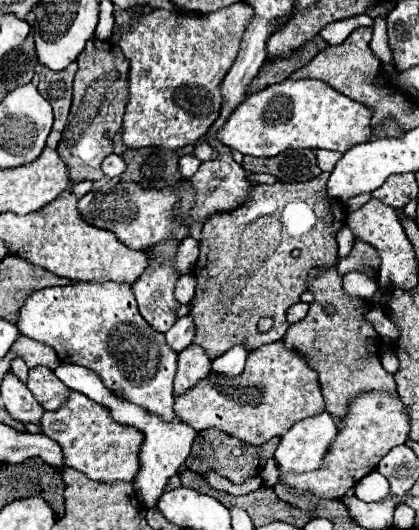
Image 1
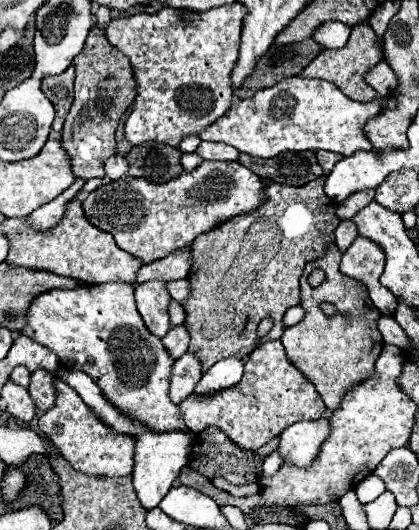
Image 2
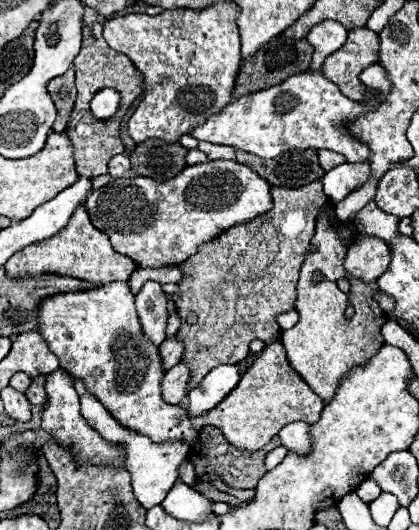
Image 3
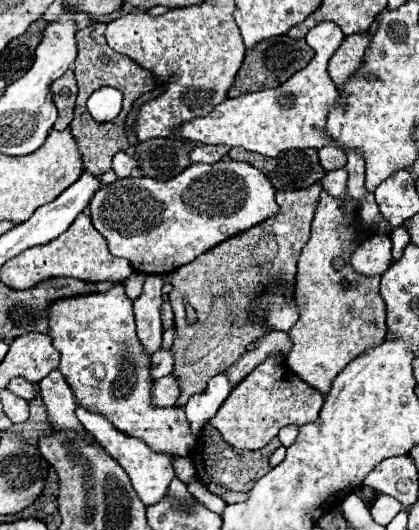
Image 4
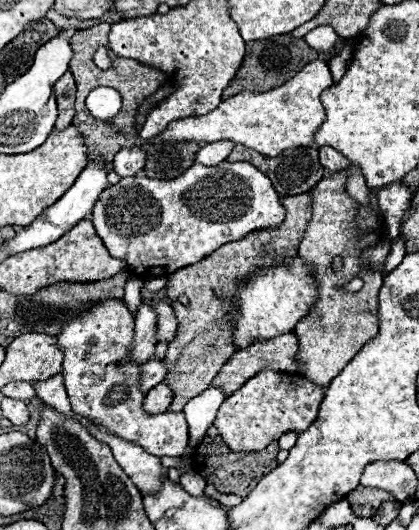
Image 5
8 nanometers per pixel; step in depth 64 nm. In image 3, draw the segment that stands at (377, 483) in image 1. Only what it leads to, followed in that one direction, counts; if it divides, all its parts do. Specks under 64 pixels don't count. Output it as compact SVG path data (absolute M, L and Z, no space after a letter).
M366 480L366 482L362 482L360 486L358 486L358 490L356 490L356 494L364 500L364 502L372 502L374 498L378 498L380 496L380 488L372 482L372 480Z

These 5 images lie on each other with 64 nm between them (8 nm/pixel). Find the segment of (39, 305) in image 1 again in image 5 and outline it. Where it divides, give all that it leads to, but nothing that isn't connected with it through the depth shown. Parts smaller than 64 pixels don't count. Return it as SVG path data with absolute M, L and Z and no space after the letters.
M106 300L86 312L80 312L76 318L72 318L64 330L58 334L58 346L64 352L64 386L72 404L72 412L78 416L84 416L92 420L94 424L102 426L108 434L124 438L128 442L134 442L142 446L148 454L154 456L182 456L186 446L188 446L188 426L184 420L182 412L164 412L158 416L146 416L142 410L144 394L140 392L138 380L140 380L140 366L136 364L118 364L128 356L128 350L132 346L132 336L134 336L134 318L128 312L124 302L118 300Z

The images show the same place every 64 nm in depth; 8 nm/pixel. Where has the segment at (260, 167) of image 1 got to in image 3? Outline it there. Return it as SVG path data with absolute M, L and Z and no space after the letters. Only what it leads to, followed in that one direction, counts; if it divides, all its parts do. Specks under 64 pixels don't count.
M236 150L234 160L250 166L272 186L278 188L300 188L320 180L326 174L318 164L316 150L288 150L272 160L264 160L244 150Z

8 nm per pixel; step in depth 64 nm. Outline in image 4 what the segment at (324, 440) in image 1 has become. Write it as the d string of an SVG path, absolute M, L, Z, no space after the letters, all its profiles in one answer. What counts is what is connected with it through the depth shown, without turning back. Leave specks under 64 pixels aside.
M288 426L288 428L284 428L284 430L280 430L280 434L278 434L278 438L280 438L280 442L282 442L282 446L292 446L294 444L294 440L296 440L296 436L298 436L298 432L300 432L300 428L296 428L296 426Z

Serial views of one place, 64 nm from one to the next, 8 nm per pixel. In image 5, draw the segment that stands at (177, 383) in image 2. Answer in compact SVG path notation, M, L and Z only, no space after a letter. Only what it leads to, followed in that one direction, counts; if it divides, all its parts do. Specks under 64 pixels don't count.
M162 382L162 384L154 386L154 388L146 394L146 398L144 398L144 412L146 412L146 414L162 414L162 412L168 410L170 402L172 402L172 392L170 392L170 388Z

